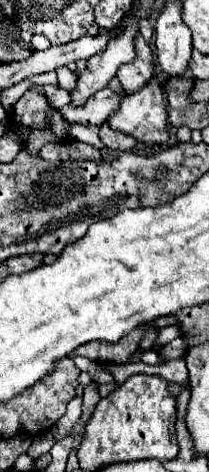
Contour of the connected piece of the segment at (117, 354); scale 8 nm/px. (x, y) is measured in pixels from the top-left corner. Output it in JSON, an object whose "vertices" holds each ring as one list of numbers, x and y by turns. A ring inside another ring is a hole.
{"vertices":[[139,327,139,329,133,329,131,333,127,333,127,337,123,337,123,341,117,341,117,343,91,341,91,345,81,345,73,353,89,357,91,361,97,361,97,363,127,363,127,359,139,349,143,333,145,333,145,329]]}

